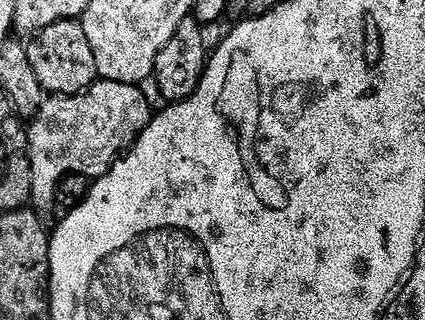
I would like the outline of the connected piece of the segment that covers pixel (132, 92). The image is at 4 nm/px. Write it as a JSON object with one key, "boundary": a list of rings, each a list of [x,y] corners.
{"boundary":[[[100,79],[73,97],[52,95],[45,100],[27,130],[28,158],[32,164],[31,204],[37,210],[45,211],[57,204],[63,177],[69,173],[80,173],[89,179],[101,177],[138,140],[154,116],[144,91],[139,85]]]}

